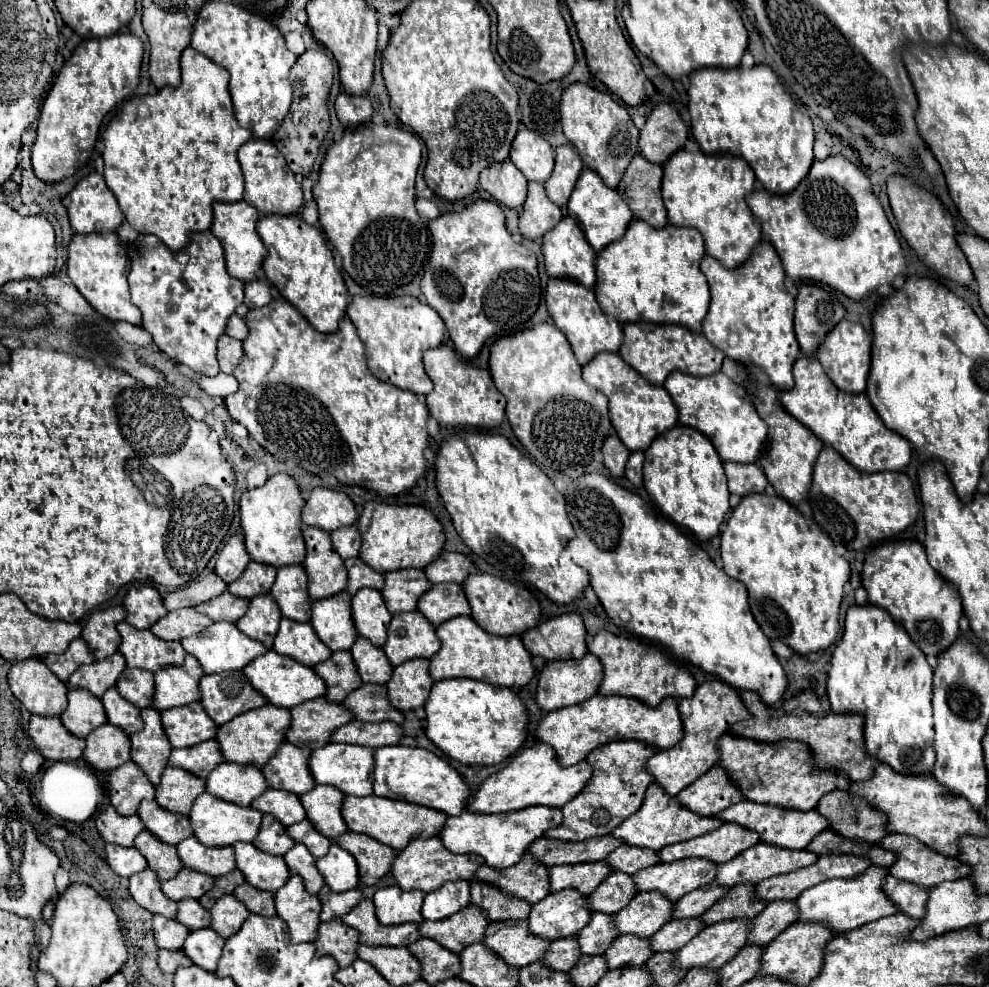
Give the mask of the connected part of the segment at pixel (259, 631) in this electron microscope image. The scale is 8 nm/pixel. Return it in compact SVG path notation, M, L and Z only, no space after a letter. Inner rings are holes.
M266 593L250 601L246 615L236 625L248 637L262 641L266 647L272 647L274 637L276 637L274 633L278 631L280 619L282 619L280 607L274 603L274 597Z

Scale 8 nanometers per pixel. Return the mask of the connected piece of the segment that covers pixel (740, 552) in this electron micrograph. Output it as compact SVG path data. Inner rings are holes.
M750 493L744 495L740 505L732 511L722 531L722 563L724 571L746 585L750 611L760 629L770 639L780 639L800 655L828 649L840 631L838 611L842 601L842 587L850 579L850 565L844 557L836 555L834 543L812 519L804 517L794 505L780 495Z

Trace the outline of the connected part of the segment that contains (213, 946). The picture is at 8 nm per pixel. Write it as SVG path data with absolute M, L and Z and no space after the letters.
M210 927L206 929L198 929L192 931L182 947L182 951L202 969L206 971L216 971L222 947L224 947L224 939Z

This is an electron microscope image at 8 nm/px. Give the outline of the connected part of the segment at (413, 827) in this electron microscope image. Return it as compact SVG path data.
M348 795L342 805L342 817L344 817L350 831L364 833L384 845L390 845L392 849L402 851L412 839L418 839L418 837L428 839L432 835L438 835L440 829L444 827L444 821L448 815L434 811L430 807L418 807L416 803L384 799L378 795L368 795L368 797Z

